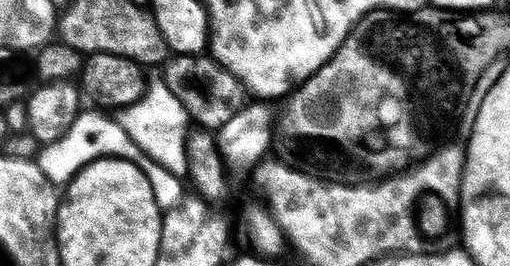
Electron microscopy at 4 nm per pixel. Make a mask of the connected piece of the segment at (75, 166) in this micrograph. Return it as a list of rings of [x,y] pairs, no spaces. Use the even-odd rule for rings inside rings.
[[[96,110],[89,111],[83,111],[76,118],[70,132],[62,140],[50,146],[44,146],[39,153],[38,161],[43,174],[57,186],[68,185],[90,163],[97,162],[105,156],[132,158],[137,155],[136,144],[131,140],[129,131],[123,125],[106,118],[108,116],[105,113]]]

